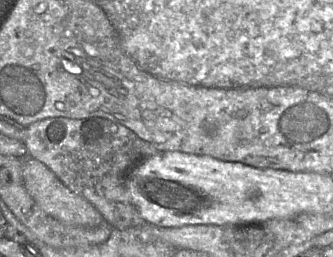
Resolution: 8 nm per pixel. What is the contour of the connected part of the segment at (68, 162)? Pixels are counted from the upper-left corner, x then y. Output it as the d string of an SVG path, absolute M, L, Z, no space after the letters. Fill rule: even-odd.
M51 117L36 121L26 129L27 157L35 158L46 165L65 186L91 203L113 228L128 229L147 224L131 203L125 180L133 167L159 153L151 143L141 139L127 127L101 117L85 119Z

